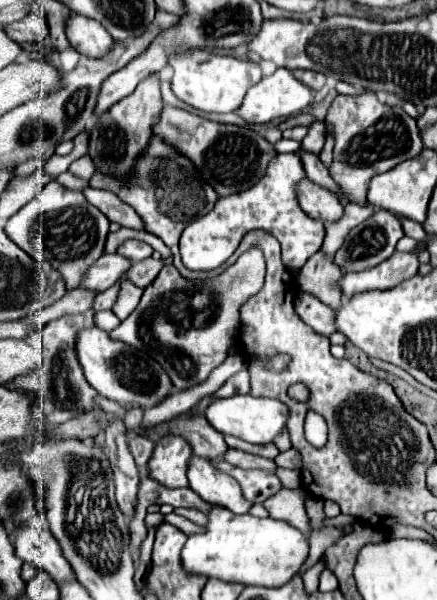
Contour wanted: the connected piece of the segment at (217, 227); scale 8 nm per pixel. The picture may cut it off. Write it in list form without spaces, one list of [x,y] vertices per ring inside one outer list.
[[[278,154],[268,164],[268,172],[260,184],[252,186],[248,192],[240,192],[236,196],[220,198],[206,216],[192,220],[180,238],[180,254],[182,262],[188,270],[214,270],[222,266],[236,246],[240,238],[252,228],[266,228],[272,232],[278,242],[282,244],[282,264],[296,272],[300,270],[306,260],[316,254],[324,242],[324,224],[320,220],[312,220],[298,204],[296,198],[296,184],[306,176],[302,160],[298,154]]]

